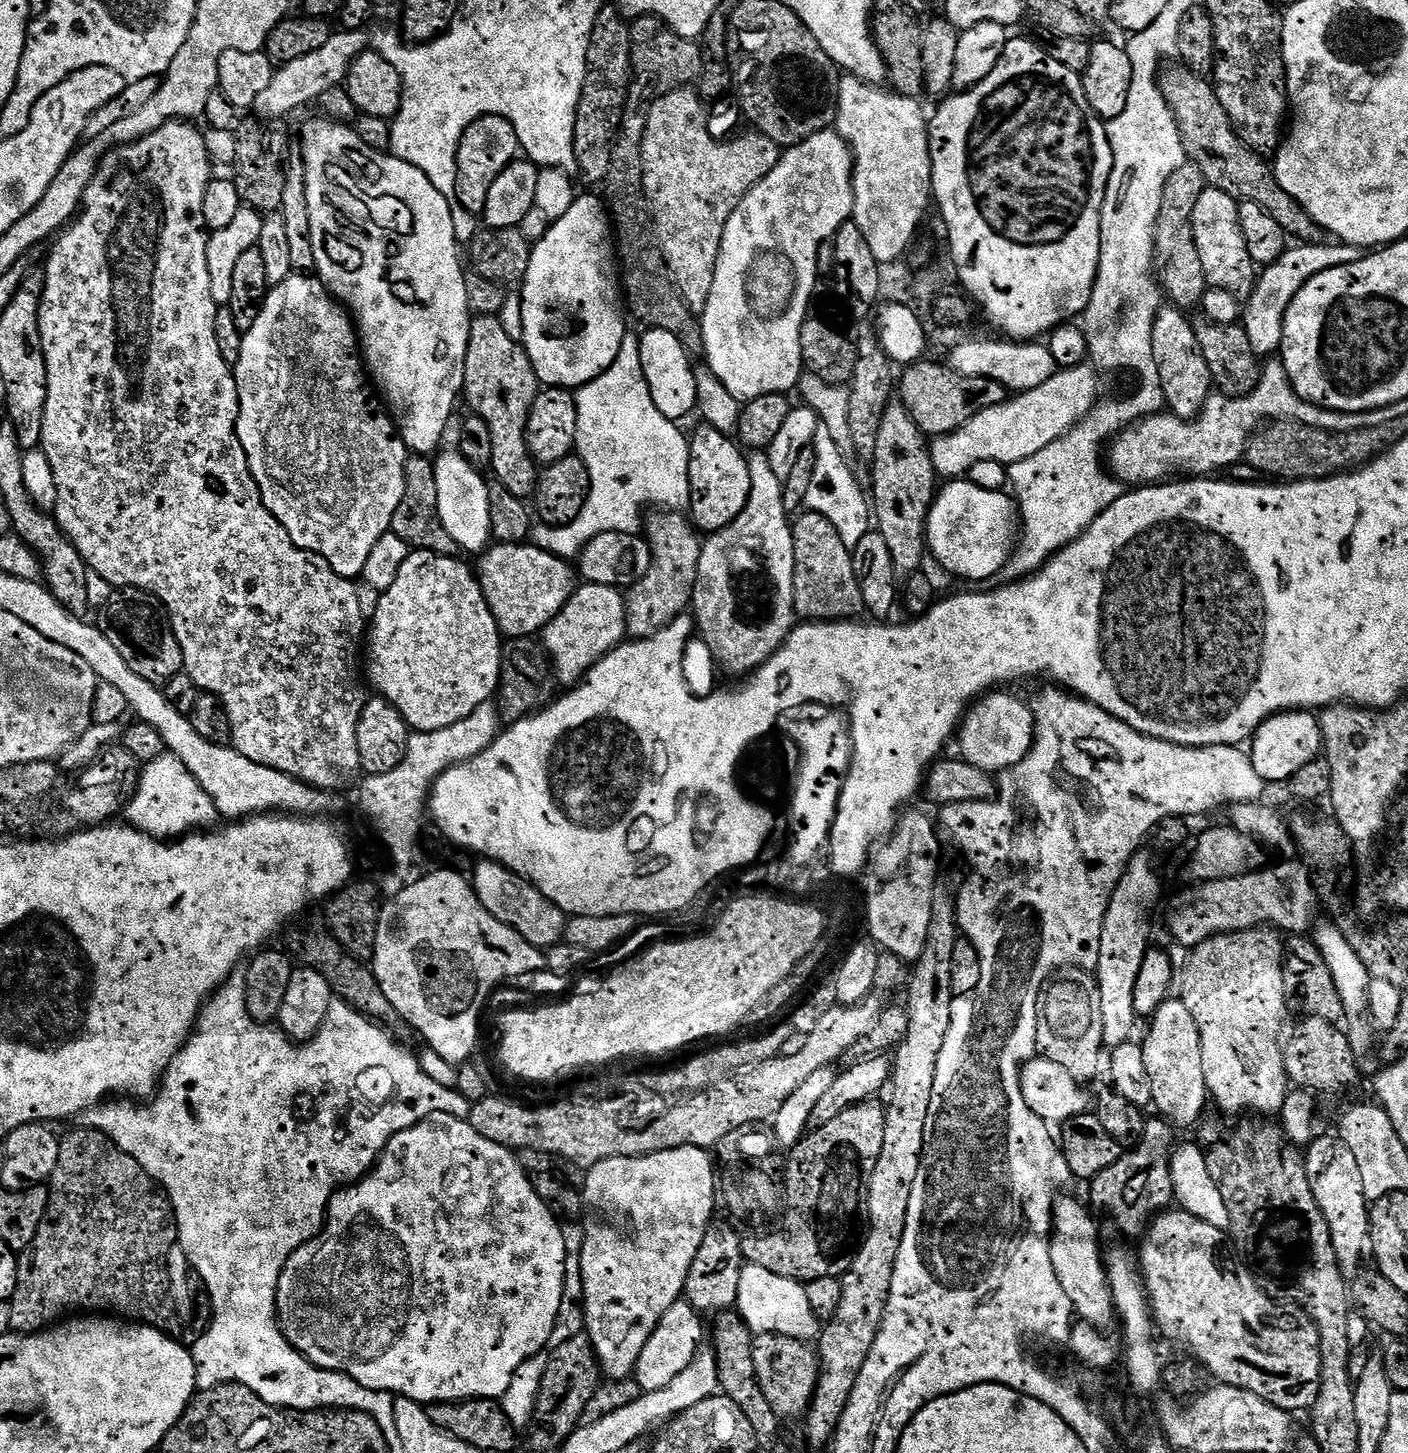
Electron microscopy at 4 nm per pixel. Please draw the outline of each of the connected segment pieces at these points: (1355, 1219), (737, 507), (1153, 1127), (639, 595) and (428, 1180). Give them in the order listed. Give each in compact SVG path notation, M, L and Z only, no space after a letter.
M1317 1135L1306 1148L1306 1163L1310 1190L1314 1190L1314 1202L1330 1226L1330 1242L1338 1260L1338 1266L1345 1277L1351 1278L1361 1271L1360 1259L1366 1256L1366 1245L1370 1240L1370 1202L1362 1190L1362 1173L1358 1171L1358 1162L1350 1146L1339 1135Z
M706 423L699 427L696 433L691 433L688 446L690 520L701 533L711 534L730 526L746 510L746 498L750 498L750 466L741 445L729 433L714 430L714 426Z
M1163 1118L1149 1119L1139 1142L1120 1155L1114 1166L1106 1166L1090 1182L1093 1209L1101 1208L1116 1224L1147 1225L1157 1214L1171 1209L1174 1204L1172 1194L1172 1144L1173 1125Z
M656 510L651 514L646 520L646 539L652 551L652 565L646 578L627 589L624 602L628 611L627 635L638 640L658 634L658 630L689 611L702 547L697 529L685 517L684 521L679 511Z
M435 1112L430 1114L423 1124L415 1124L414 1127L402 1130L392 1136L388 1145L384 1147L384 1151L381 1152L376 1167L363 1180L358 1180L355 1184L347 1185L339 1192L334 1193L328 1204L328 1215L318 1239L308 1240L301 1248L294 1250L294 1254L290 1254L290 1258L278 1278L276 1319L280 1321L280 1329L290 1342L290 1346L294 1346L294 1350L302 1353L310 1363L316 1365L317 1368L325 1368L328 1372L344 1372L354 1382L358 1382L375 1392L390 1392L393 1397L405 1396L425 1406L450 1400L499 1401L500 1397L506 1394L506 1386L510 1386L510 1378L514 1378L518 1366L522 1366L522 1362L526 1362L532 1356L541 1355L548 1348L548 1339L554 1330L554 1322L558 1318L558 1306L562 1306L562 1286L565 1278L566 1242L562 1238L561 1221L546 1206L544 1199L536 1193L534 1186L528 1181L528 1173L524 1171L519 1159L509 1149L490 1142L490 1138L482 1138L482 1134L478 1134L478 1130L474 1130L474 1126L469 1124L467 1120L459 1120L445 1112Z

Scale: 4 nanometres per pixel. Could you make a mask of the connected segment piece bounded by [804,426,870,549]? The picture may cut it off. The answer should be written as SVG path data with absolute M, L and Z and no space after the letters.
M817 427L814 441L816 461L814 462L814 478L810 478L810 490L806 490L804 508L810 512L822 514L833 524L834 530L842 537L842 542L852 549L862 542L862 538L870 530L870 500L860 489L856 476L852 473L849 457L842 455L838 446L834 446L834 438L830 438L830 430Z

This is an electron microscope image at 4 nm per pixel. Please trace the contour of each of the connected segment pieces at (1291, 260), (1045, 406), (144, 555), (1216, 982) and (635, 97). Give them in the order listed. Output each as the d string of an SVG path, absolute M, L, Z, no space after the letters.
M1325 242L1323 244L1296 244L1288 249L1276 263L1267 265L1257 277L1252 293L1247 297L1242 312L1242 327L1246 329L1247 336L1253 352L1258 356L1273 355L1280 348L1282 326L1285 322L1285 312L1293 301L1295 294L1318 273L1338 266L1350 265L1360 261L1364 255L1363 249L1350 246L1348 242Z
M1092 366L1057 370L1049 380L1042 382L1042 386L1013 395L998 406L990 406L990 410L982 410L982 414L974 414L966 426L935 437L930 451L937 477L964 478L970 466L978 462L998 462L1007 466L1030 458L1030 454L1038 454L1038 450L1046 450L1050 442L1062 438L1096 407L1096 375L1097 369Z
M173 122L154 130L154 134L150 134L141 140L135 140L133 144L125 144L115 149L114 154L105 156L102 161L103 171L105 173L117 171L113 174L112 181L109 184L103 184L103 179L93 180L91 186L88 187L86 207L82 214L77 215L70 230L65 231L51 245L51 247L53 246L52 261L49 262L48 268L43 269L44 291L40 294L40 345L46 358L46 378L48 379L46 418L42 418L40 448L46 454L46 458L50 458L50 467L54 470L54 478L58 486L58 502L54 509L54 515L58 526L67 534L70 542L74 542L78 554L82 554L82 558L88 563L89 569L96 571L106 582L112 584L113 589L139 588L140 591L148 592L160 601L172 622L172 629L178 638L178 646L182 646L184 671L190 678L194 678L196 685L207 695L216 696L224 703L224 709L232 723L231 747L235 748L237 752L241 752L246 758L250 758L250 762L258 762L262 766L270 766L282 774L290 774L294 779L303 780L304 783L312 785L313 788L339 794L343 788L348 788L353 783L352 788L362 776L360 759L358 758L358 718L362 714L366 699L365 685L362 683L362 641L366 636L366 621L362 618L361 609L358 606L357 585L349 577L339 576L330 566L330 562L326 562L326 558L298 547L290 538L290 534L286 534L282 522L278 522L278 518L274 518L274 514L270 514L270 510L262 502L258 482L248 465L246 450L236 433L236 423L240 413L238 386L233 369L222 358L222 354L218 354L218 338L216 337L218 305L210 294L210 270L206 266L206 246L210 233L202 218L202 194L206 194L206 186L209 180L213 179L214 172L212 172L211 162L208 161L208 144L204 141L203 134L196 127L197 125L192 122Z
M1268 926L1251 928L1245 932L1234 932L1212 937L1191 949L1187 964L1184 965L1181 984L1178 987L1179 999L1183 1000L1186 1010L1194 1014L1194 1022L1198 1022L1198 1034L1202 1038L1202 1074L1206 1074L1206 1086L1213 1105L1217 1104L1224 1112L1276 1112L1283 1113L1284 1103L1290 1091L1290 1081L1284 1065L1284 1046L1280 1027L1284 1024L1284 1015L1290 1008L1290 1001L1284 989L1284 940L1279 931Z
M639 16L637 20L631 21L630 31L633 85L629 87L629 103L636 104L640 100L648 102L675 88L686 88L699 81L703 66L697 41L674 34L674 30L666 27L656 16Z

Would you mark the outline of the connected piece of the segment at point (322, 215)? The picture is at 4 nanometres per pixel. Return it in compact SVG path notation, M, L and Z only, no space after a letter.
M317 119L305 126L302 149L315 275L350 313L371 383L382 393L383 403L409 453L435 453L446 420L457 411L456 399L459 401L464 391L464 363L474 319L466 302L466 268L460 265L456 253L453 205L410 162L388 152L370 150L358 138L355 127Z

